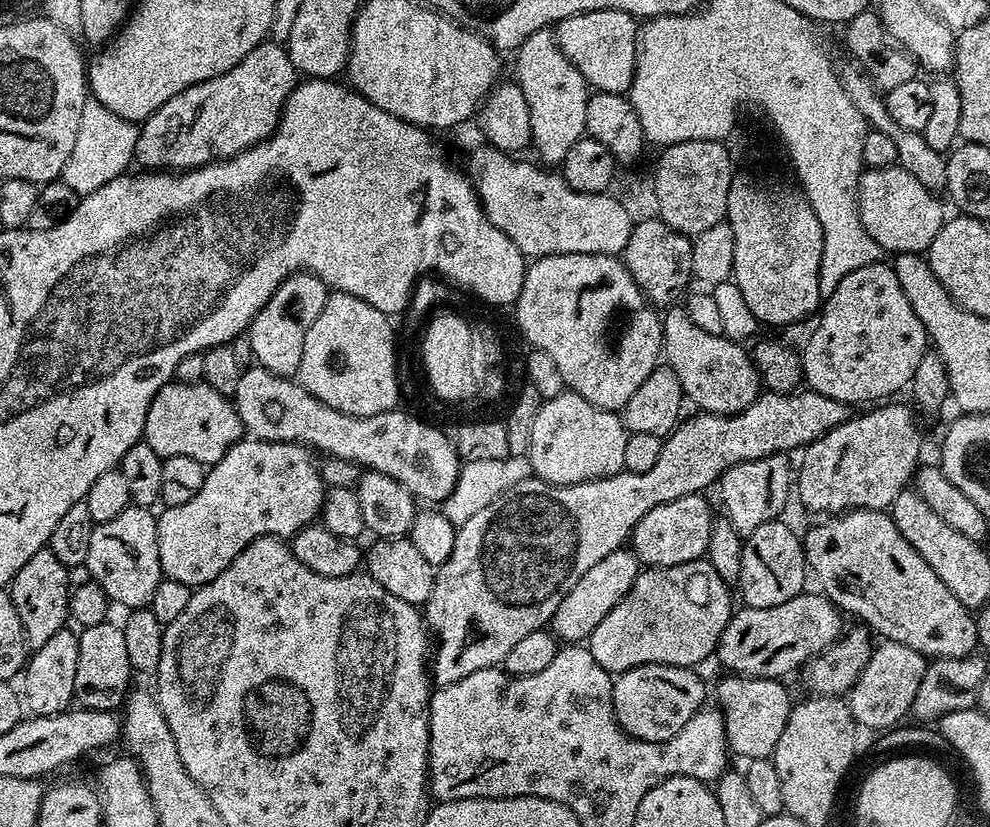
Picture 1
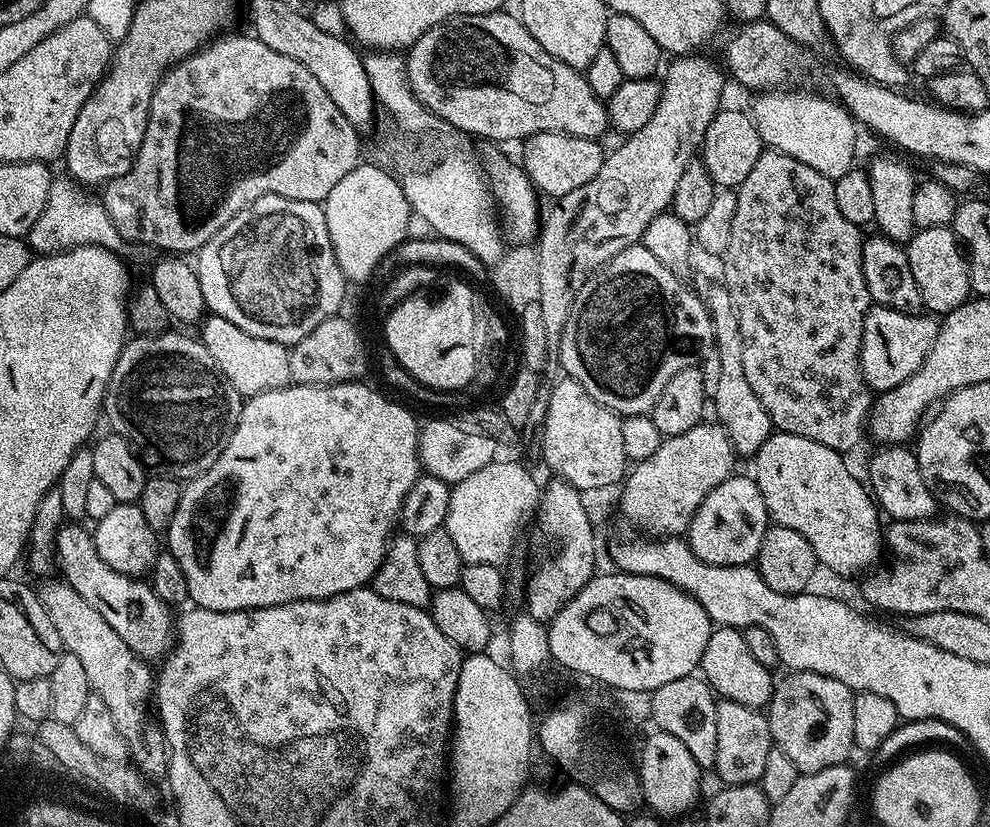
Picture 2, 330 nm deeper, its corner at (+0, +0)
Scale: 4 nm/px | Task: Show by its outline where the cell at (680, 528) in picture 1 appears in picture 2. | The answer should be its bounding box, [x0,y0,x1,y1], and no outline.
[686,474,770,566]

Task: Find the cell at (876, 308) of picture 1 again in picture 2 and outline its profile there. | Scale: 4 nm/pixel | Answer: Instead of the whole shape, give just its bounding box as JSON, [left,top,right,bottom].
[860,306,940,393]

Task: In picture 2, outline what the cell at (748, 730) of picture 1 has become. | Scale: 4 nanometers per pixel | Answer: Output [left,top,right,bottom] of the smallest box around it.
[699,627,773,709]

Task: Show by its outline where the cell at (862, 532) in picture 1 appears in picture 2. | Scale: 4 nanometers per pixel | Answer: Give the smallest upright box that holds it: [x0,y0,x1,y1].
[754,431,882,576]

